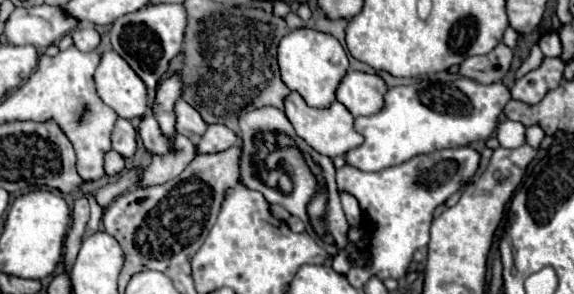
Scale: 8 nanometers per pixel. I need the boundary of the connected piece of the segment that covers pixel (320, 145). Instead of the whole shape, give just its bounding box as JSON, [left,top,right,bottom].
[285,91,363,159]

